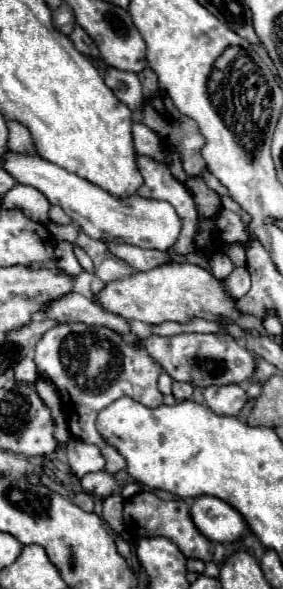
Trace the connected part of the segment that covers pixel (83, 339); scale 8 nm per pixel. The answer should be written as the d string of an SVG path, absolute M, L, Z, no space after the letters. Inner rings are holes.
M58 324L48 330L36 344L34 362L38 374L48 378L56 390L70 400L72 412L78 416L82 442L100 448L106 460L106 470L116 474L118 470L126 468L126 460L118 454L118 450L104 442L104 438L98 434L94 426L96 414L122 396L134 398L148 408L158 408L162 404L162 394L156 388L158 376L162 372L160 364L150 358L142 346L128 346L118 334L112 334L112 330L84 324Z

